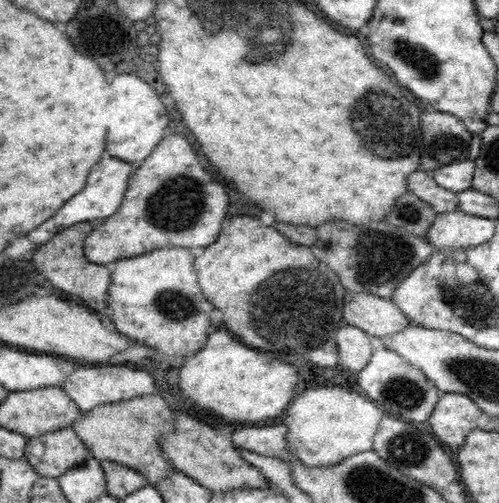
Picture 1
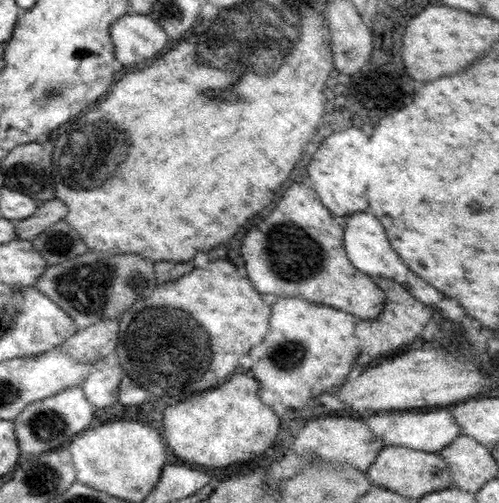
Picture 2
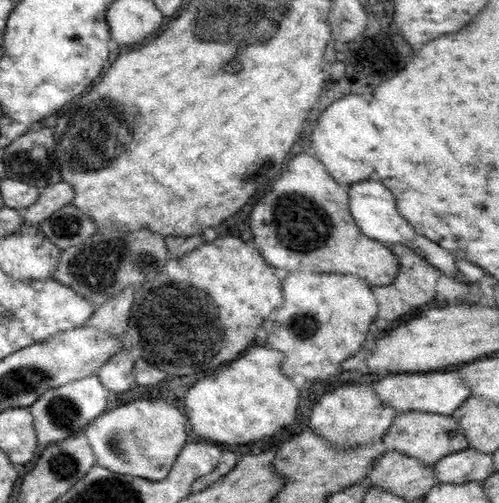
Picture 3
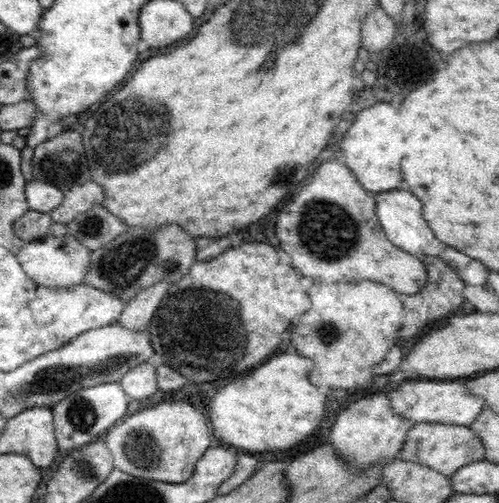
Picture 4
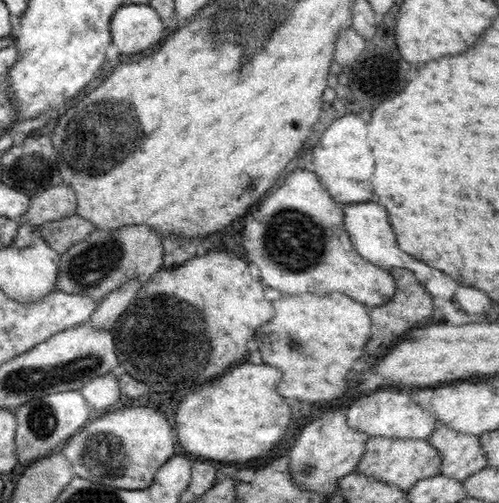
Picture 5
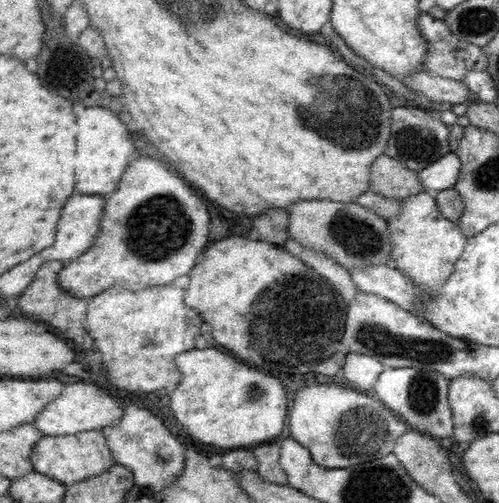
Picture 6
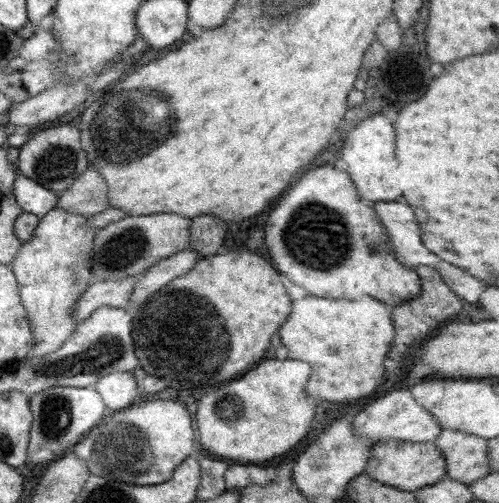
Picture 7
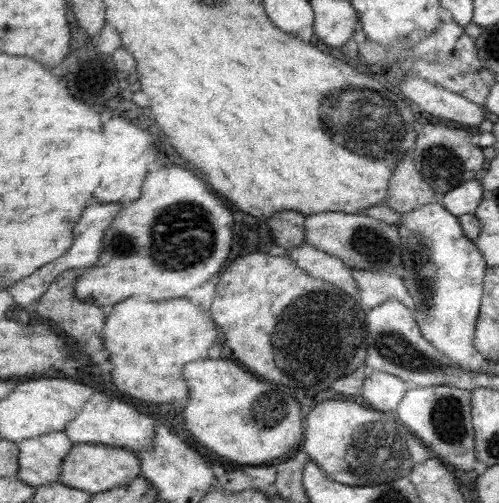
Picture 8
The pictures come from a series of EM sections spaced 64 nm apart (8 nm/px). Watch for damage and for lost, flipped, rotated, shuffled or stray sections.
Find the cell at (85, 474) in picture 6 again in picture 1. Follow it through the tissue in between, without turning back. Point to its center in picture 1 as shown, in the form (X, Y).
(32, 414)

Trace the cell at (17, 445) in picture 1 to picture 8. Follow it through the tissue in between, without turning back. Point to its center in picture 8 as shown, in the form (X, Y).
(56, 501)

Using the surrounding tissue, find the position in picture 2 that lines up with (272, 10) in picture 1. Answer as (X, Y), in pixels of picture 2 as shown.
(210, 52)

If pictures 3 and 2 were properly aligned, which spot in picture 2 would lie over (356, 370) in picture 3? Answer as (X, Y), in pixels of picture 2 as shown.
(339, 404)

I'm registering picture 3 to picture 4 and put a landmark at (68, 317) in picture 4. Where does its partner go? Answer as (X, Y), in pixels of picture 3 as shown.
(43, 314)

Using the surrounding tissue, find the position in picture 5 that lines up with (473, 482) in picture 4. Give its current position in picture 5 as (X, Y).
(436, 493)

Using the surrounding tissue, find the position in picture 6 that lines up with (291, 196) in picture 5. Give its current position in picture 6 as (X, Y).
(160, 183)

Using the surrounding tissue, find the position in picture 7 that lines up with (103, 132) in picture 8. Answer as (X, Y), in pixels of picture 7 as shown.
(395, 132)

